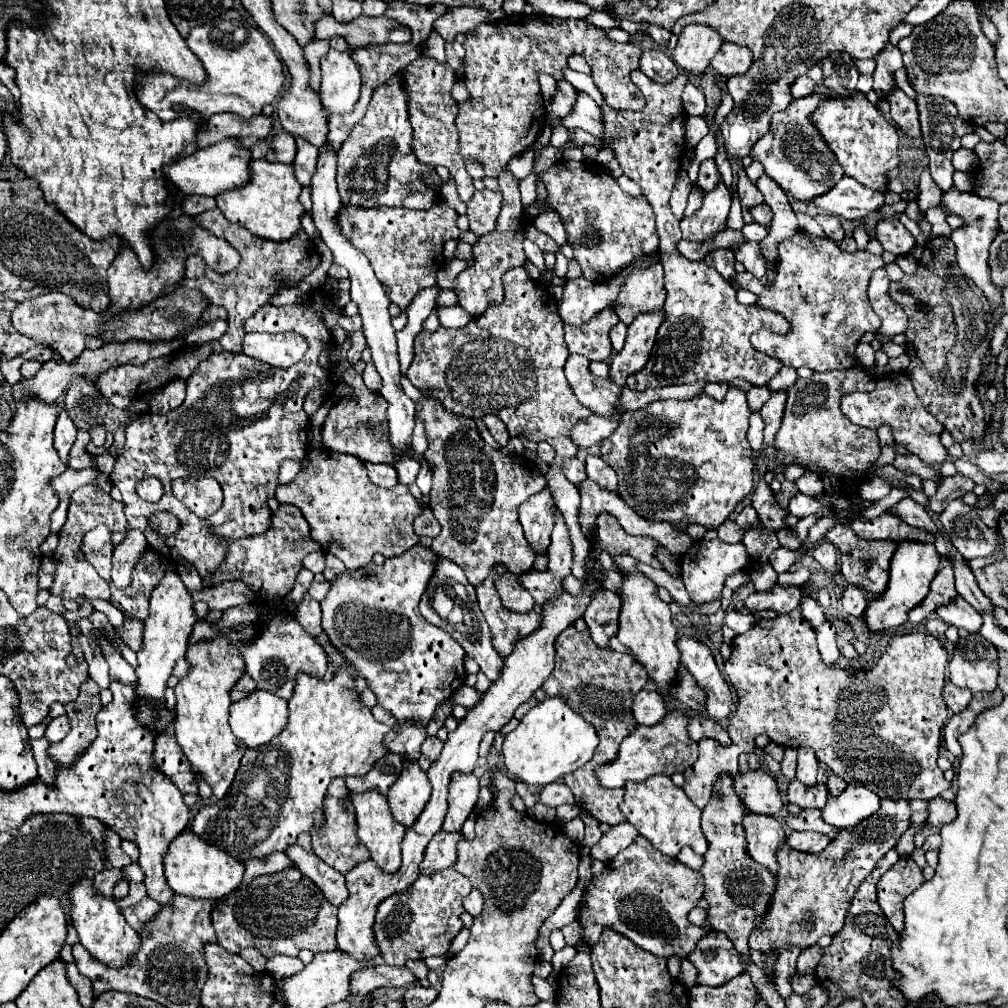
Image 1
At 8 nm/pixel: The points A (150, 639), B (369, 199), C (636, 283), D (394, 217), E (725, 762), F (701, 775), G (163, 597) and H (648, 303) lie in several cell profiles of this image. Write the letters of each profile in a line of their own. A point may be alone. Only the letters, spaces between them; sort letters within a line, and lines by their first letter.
A G
B
C H
D
E F

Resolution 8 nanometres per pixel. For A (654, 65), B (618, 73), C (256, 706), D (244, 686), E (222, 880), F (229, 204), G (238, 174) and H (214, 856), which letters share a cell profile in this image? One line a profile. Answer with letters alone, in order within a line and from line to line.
A
B
C
D
E H
F
G

